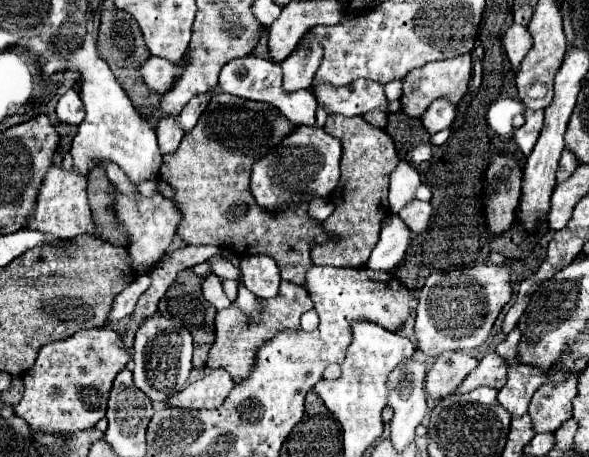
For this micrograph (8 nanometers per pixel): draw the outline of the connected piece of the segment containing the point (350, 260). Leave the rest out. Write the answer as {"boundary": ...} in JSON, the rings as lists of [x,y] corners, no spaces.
{"boundary":[[[328,116],[324,132],[336,136],[342,142],[342,178],[336,190],[330,194],[336,210],[324,220],[326,232],[338,236],[338,242],[312,246],[310,254],[314,264],[362,268],[366,266],[368,256],[378,242],[382,220],[388,214],[388,178],[398,164],[396,146],[384,130],[368,124],[362,116]]]}

